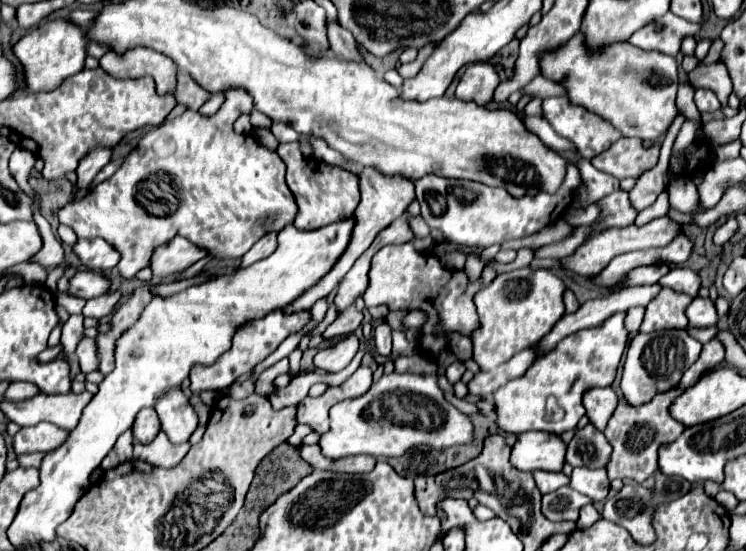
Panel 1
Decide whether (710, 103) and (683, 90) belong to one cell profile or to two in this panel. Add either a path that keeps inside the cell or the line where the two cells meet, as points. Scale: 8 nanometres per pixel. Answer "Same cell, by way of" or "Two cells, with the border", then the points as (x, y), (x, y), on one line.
Two cells, with the border (695, 88), (696, 93), (694, 95), (694, 103), (696, 103), (698, 111), (700, 111), (700, 113), (702, 113), (704, 116)

